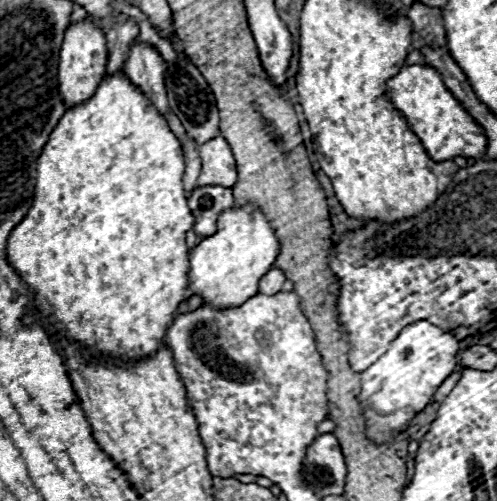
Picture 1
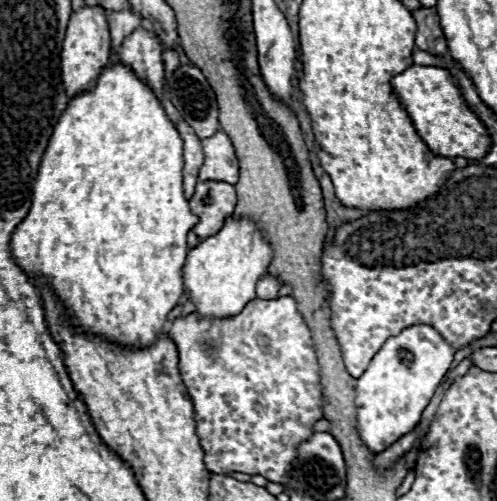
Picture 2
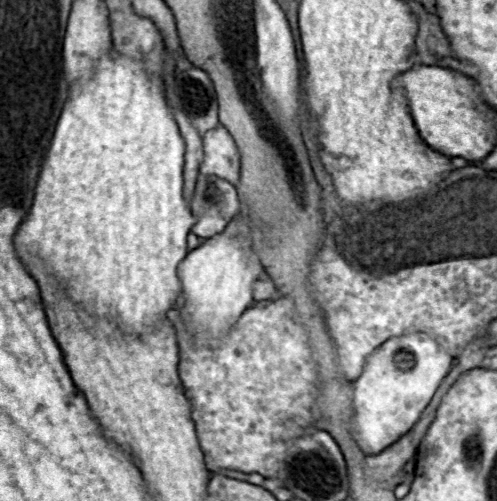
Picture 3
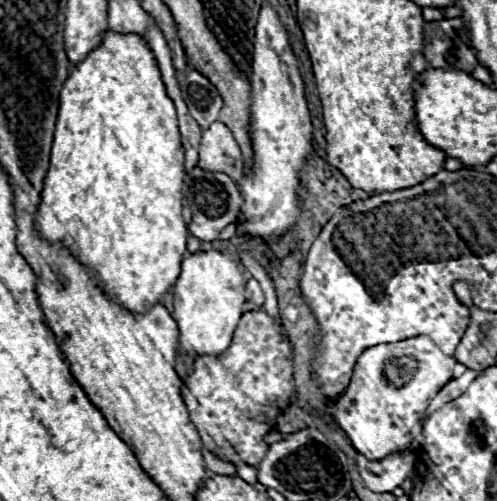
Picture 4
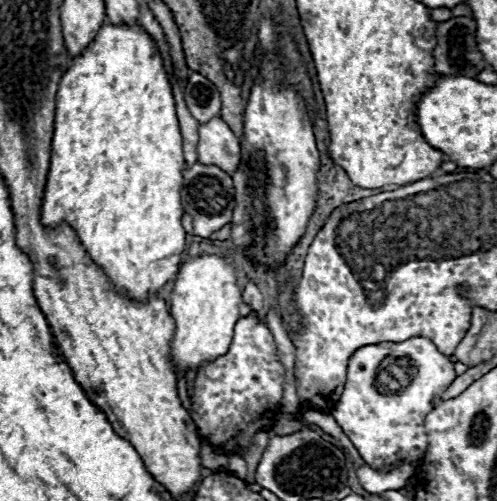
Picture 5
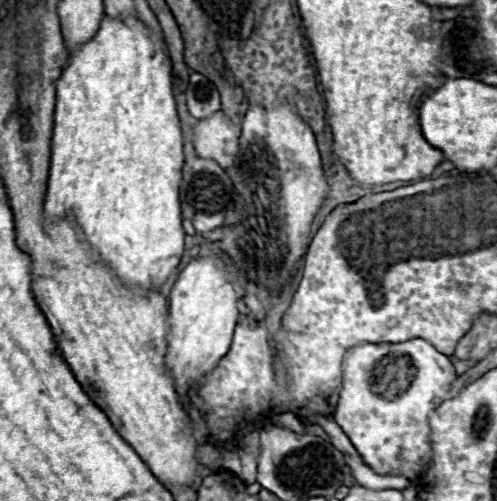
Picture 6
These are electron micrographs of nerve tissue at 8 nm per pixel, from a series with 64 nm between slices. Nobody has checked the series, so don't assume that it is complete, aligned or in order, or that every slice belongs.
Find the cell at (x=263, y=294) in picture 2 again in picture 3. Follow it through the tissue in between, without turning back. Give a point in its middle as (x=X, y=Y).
(x=263, y=289)

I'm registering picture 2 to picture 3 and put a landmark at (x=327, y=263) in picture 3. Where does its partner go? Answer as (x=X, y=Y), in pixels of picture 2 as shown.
(x=327, y=263)

